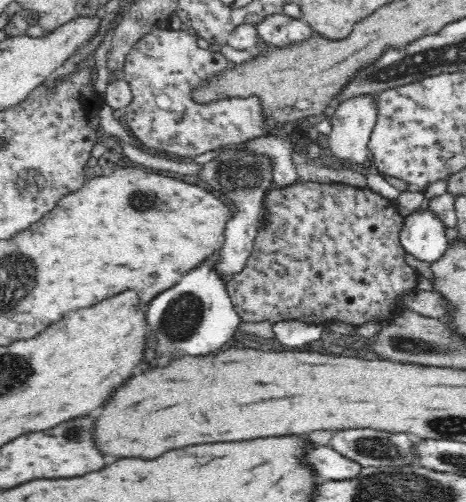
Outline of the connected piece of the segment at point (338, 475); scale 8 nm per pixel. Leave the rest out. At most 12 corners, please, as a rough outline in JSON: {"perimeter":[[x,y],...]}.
{"perimeter":[[329,447],[315,451],[322,481],[355,479],[357,461]]}

